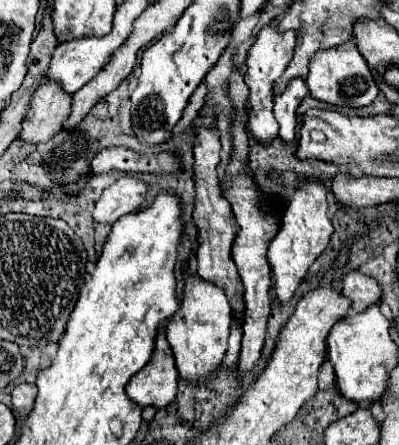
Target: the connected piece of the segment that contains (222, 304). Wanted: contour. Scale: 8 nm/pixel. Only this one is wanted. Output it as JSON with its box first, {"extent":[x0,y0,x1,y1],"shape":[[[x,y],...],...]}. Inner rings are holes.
{"extent":[167,275,233,387],"shape":[[[189,275],[185,285],[185,299],[179,311],[167,323],[167,341],[171,343],[177,371],[183,383],[199,387],[201,383],[215,379],[227,353],[227,337],[231,321],[233,321],[231,305],[225,293],[217,285]]]}

